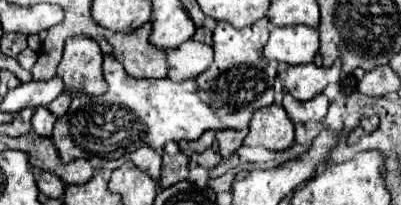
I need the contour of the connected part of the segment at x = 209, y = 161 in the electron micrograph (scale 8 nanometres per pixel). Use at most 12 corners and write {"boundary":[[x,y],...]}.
{"boundary":[[218,143],[204,153],[192,153],[190,161],[206,169],[222,161]]}

